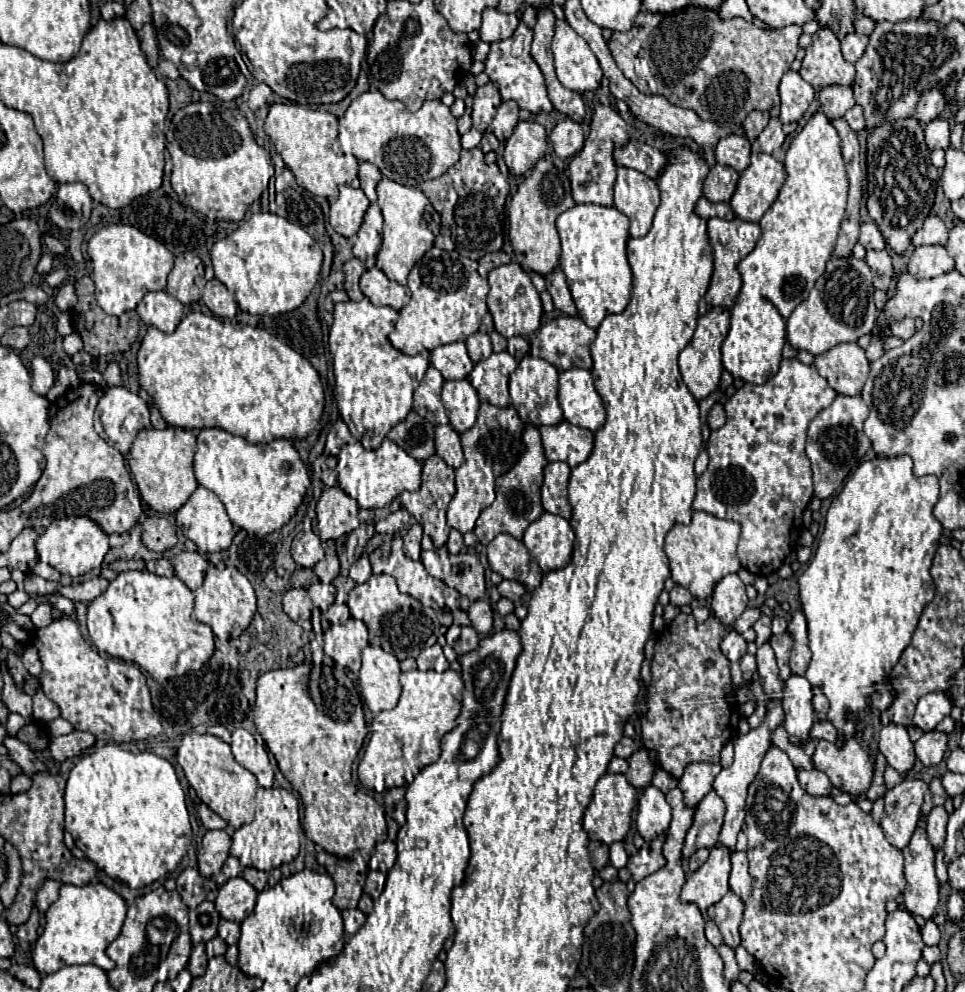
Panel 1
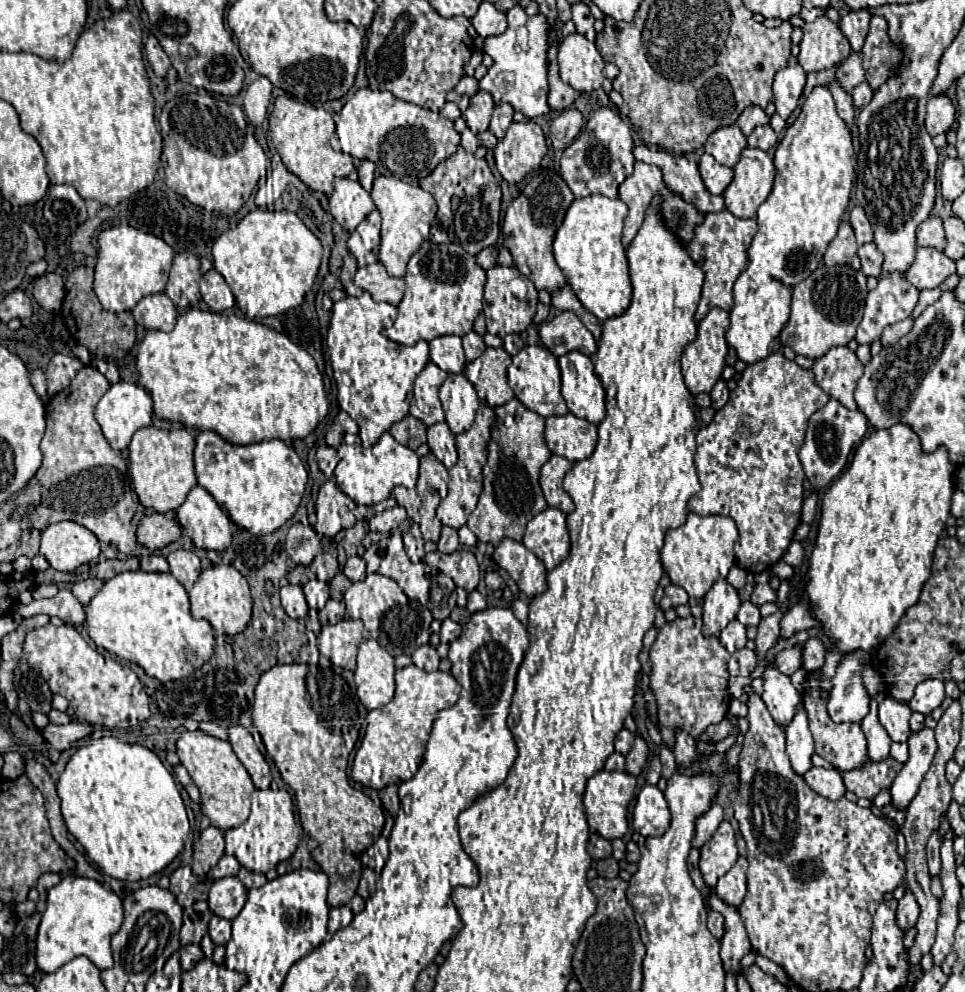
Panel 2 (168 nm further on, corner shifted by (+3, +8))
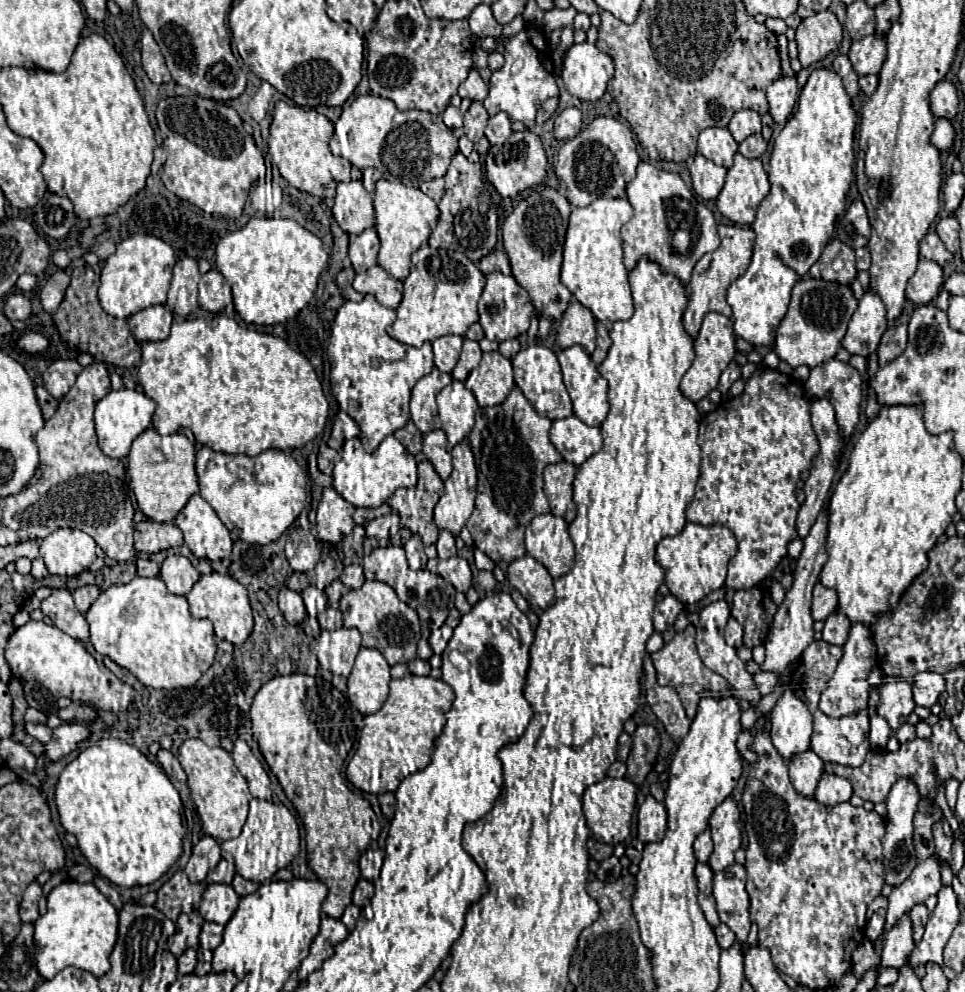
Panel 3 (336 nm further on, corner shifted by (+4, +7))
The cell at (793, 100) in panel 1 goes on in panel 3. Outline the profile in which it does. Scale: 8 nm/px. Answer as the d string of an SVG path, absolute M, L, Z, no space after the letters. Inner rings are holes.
M786 76L778 78L776 82L772 82L766 88L766 98L768 98L768 106L770 106L768 112L774 118L774 122L784 124L790 118L792 108L798 98L796 78L786 78Z

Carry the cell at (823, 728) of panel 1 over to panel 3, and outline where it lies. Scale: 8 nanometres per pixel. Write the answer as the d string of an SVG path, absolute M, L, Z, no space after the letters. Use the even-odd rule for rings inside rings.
M852 624L850 628L850 636L848 642L844 644L844 656L838 662L838 668L834 672L834 676L828 682L828 688L824 690L822 698L820 698L820 710L828 716L840 718L840 716L848 716L848 714L856 714L862 708L868 708L868 672L874 666L874 642L872 642L872 632L868 626L864 624Z

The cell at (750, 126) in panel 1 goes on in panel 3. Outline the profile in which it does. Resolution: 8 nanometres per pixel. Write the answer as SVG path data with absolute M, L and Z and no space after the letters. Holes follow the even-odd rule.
M740 110L740 112L736 112L732 116L730 124L728 124L728 130L730 130L730 134L732 134L732 138L736 142L742 142L750 134L758 134L762 130L758 112L754 112L754 110Z

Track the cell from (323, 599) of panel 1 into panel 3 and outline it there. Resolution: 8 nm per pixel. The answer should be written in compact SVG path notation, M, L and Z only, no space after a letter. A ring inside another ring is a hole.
M309 586L301 593L301 596L303 598L307 614L318 614L325 611L327 608L327 596L325 592L319 590L315 586Z

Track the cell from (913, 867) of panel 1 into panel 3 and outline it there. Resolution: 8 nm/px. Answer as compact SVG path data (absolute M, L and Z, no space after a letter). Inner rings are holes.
M902 916L900 922L888 932L888 938L880 956L880 968L896 968L896 970L902 968L912 948L914 948L912 924L908 916Z

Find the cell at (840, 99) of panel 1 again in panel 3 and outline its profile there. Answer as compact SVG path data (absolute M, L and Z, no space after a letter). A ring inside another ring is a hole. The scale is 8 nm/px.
M872 34L872 36L864 36L856 42L852 42L850 46L850 60L854 70L858 72L858 76L866 76L866 74L878 74L882 68L882 62L886 58L886 34Z

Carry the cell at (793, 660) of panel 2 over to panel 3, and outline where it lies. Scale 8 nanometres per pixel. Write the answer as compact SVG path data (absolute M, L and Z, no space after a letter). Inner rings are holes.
M760 672L760 674L754 676L754 682L756 682L756 688L760 690L760 694L766 696L766 694L770 694L774 690L774 686L778 682L778 676L772 674L772 672Z

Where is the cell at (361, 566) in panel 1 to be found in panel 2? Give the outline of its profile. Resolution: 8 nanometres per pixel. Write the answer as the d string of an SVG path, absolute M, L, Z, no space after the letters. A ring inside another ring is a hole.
M349 557L347 565L343 569L343 573L351 579L351 581L361 581L365 577L365 561L361 557Z

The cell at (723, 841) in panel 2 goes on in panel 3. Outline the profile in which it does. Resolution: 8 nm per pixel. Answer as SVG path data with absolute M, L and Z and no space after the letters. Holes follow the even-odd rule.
M728 796L710 816L710 832L714 840L714 852L708 860L714 872L720 872L734 864L734 852L742 846L740 810L732 796Z

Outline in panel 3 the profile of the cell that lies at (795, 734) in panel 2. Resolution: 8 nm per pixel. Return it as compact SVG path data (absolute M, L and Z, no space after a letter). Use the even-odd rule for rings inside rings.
M802 752L790 760L790 782L800 796L814 798L814 788L824 772L824 762L812 752Z

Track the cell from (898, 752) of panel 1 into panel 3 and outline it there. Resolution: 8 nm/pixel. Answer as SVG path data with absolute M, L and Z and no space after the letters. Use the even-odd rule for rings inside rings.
M886 676L886 684L880 692L878 714L888 720L892 730L908 720L908 714L914 710L914 706L912 684L902 676Z

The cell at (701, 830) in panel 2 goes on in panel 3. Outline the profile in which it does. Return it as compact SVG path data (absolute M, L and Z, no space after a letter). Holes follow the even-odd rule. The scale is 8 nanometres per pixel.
M706 830L706 832L702 832L698 838L696 838L696 842L694 842L694 854L696 854L696 858L698 858L698 862L708 862L708 858L710 858L710 854L712 854L712 838L710 838L710 830Z

